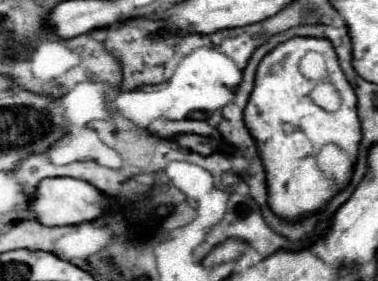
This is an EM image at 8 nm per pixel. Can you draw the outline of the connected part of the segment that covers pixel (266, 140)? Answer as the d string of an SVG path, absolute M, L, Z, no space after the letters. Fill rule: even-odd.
M293 37L269 51L257 67L255 87L244 109L244 122L263 161L267 175L267 201L277 217L295 223L307 215L321 211L331 201L331 197L335 197L343 189L345 183L339 185L321 173L317 155L323 149L323 145L333 143L347 151L349 161L355 163L359 149L359 119L355 117L355 91L347 83L339 67L335 49L327 39ZM311 39L315 39L317 43L309 45L307 41ZM309 47L315 47L315 51L319 51L325 57L327 77L321 81L331 81L341 93L341 107L335 113L321 109L309 97L313 87L321 81L305 79L299 73L299 61Z

